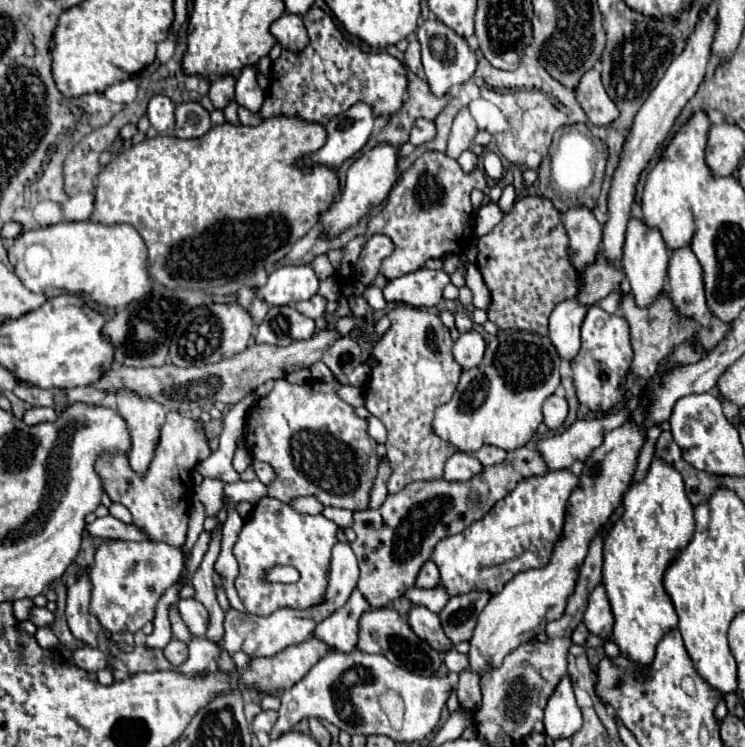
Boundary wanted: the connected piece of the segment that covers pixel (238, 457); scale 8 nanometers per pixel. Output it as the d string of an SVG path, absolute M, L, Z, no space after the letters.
M241 447L241 449L237 449L237 451L235 451L235 457L233 457L233 467L235 467L235 471L237 471L237 473L243 473L243 471L251 465L251 461L253 461L253 459L251 459L249 451Z

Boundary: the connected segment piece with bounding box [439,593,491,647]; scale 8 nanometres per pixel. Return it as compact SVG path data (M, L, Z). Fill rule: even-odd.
M467 593L451 597L449 603L439 611L441 627L445 629L445 635L449 637L451 645L459 645L461 641L469 641L475 619L481 613L481 609L489 601L489 593Z

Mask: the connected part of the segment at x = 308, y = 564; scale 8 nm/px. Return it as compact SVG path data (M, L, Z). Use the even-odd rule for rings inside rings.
M263 497L251 509L251 513L249 513L241 533L239 533L239 539L233 547L233 555L239 561L239 575L237 575L237 581L235 581L235 589L237 589L237 595L243 601L245 609L253 615L271 615L275 609L281 609L281 607L307 609L311 605L317 605L323 599L323 593L325 593L325 587L327 587L331 549L339 541L337 531L339 531L339 527L333 521L325 519L323 515L301 515L301 513L293 511L287 503ZM273 565L293 565L301 573L301 579L297 583L291 583L291 585L265 583L263 575Z

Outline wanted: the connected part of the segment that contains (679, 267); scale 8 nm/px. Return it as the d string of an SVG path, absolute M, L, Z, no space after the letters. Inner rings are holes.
M677 249L671 253L667 293L673 305L677 305L677 317L697 317L707 313L703 271L691 249Z

